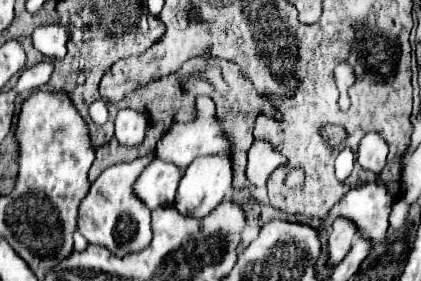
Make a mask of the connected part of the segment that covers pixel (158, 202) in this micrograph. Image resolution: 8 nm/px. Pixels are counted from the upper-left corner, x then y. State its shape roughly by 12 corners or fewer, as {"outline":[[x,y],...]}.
{"outline":[[154,157],[132,189],[148,209],[174,201],[182,171]]}

